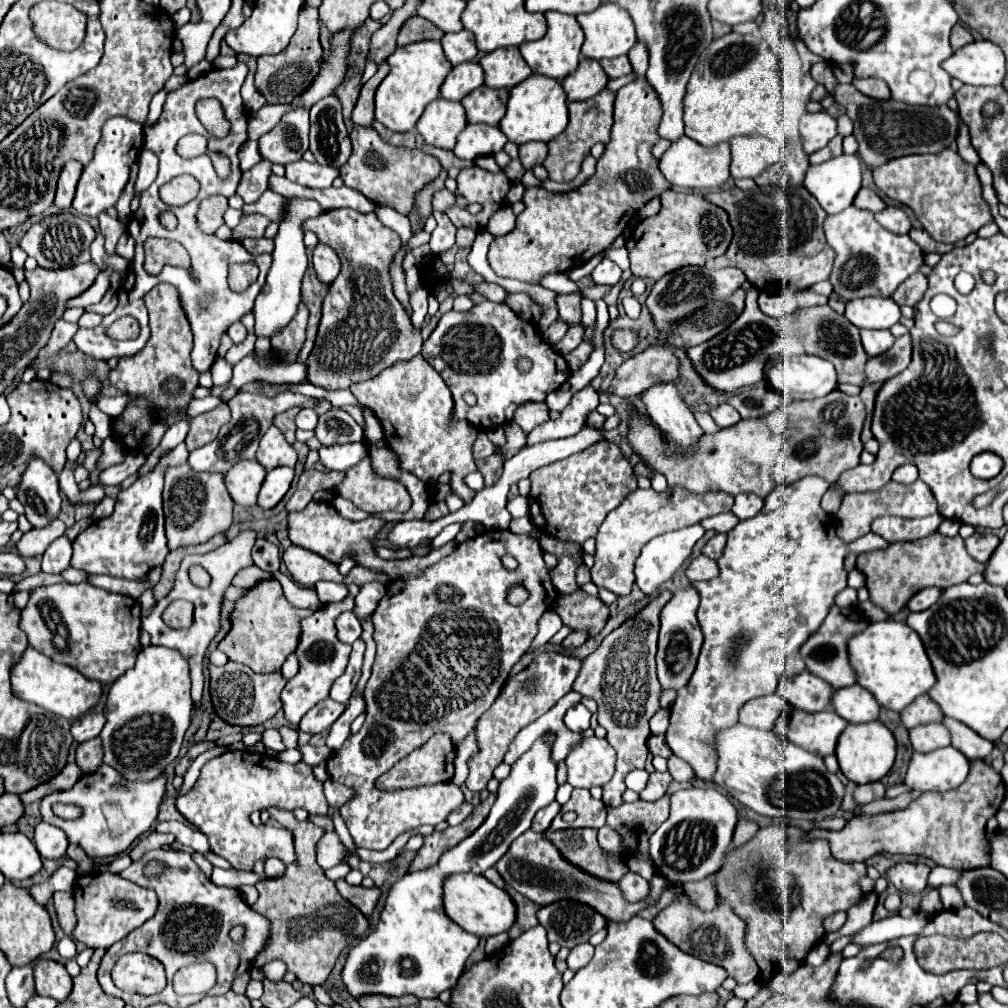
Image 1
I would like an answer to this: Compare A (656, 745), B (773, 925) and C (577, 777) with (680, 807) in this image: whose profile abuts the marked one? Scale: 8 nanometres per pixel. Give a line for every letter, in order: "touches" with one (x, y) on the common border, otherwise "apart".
A: apart
B: touches (722, 860)
C: apart

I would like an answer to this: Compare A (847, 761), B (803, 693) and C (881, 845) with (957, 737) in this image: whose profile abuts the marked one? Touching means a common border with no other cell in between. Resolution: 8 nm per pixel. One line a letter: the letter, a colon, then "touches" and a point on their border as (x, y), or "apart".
A: apart
B: apart
C: touches (980, 759)

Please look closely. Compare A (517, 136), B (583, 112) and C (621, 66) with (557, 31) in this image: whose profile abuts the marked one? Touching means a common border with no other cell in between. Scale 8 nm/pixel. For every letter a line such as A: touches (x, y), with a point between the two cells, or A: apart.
A: touches (547, 76)
B: apart
C: apart

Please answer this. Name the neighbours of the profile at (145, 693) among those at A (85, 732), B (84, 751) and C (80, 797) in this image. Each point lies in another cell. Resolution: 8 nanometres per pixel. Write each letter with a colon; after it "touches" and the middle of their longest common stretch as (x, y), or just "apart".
A: touches (104, 724)
B: touches (102, 748)
C: touches (129, 779)

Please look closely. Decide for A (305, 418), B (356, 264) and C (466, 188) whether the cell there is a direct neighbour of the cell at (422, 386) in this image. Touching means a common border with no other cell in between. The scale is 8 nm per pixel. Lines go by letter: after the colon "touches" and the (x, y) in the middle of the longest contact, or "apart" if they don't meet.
A: apart
B: touches (384, 369)
C: apart

